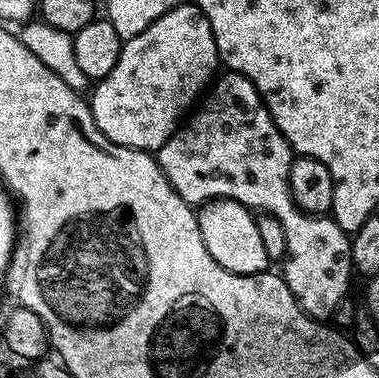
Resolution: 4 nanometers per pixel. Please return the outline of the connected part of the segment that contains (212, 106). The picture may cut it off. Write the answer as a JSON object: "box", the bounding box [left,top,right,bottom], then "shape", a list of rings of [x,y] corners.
{"box":[155,71,355,322],"shape":[[[222,71],[212,81],[192,115],[171,138],[167,138],[164,146],[157,149],[155,159],[161,167],[161,173],[167,182],[171,182],[183,202],[200,206],[208,200],[237,200],[254,213],[273,216],[281,223],[283,234],[287,234],[287,250],[283,261],[287,290],[295,294],[295,302],[299,302],[301,309],[310,318],[322,322],[330,319],[328,316],[340,306],[341,299],[349,292],[349,279],[355,276],[350,233],[344,232],[333,221],[332,215],[305,212],[295,202],[289,185],[289,168],[295,159],[294,150],[287,138],[283,138],[279,126],[275,126],[259,90],[255,90],[249,79],[238,72]]]}

